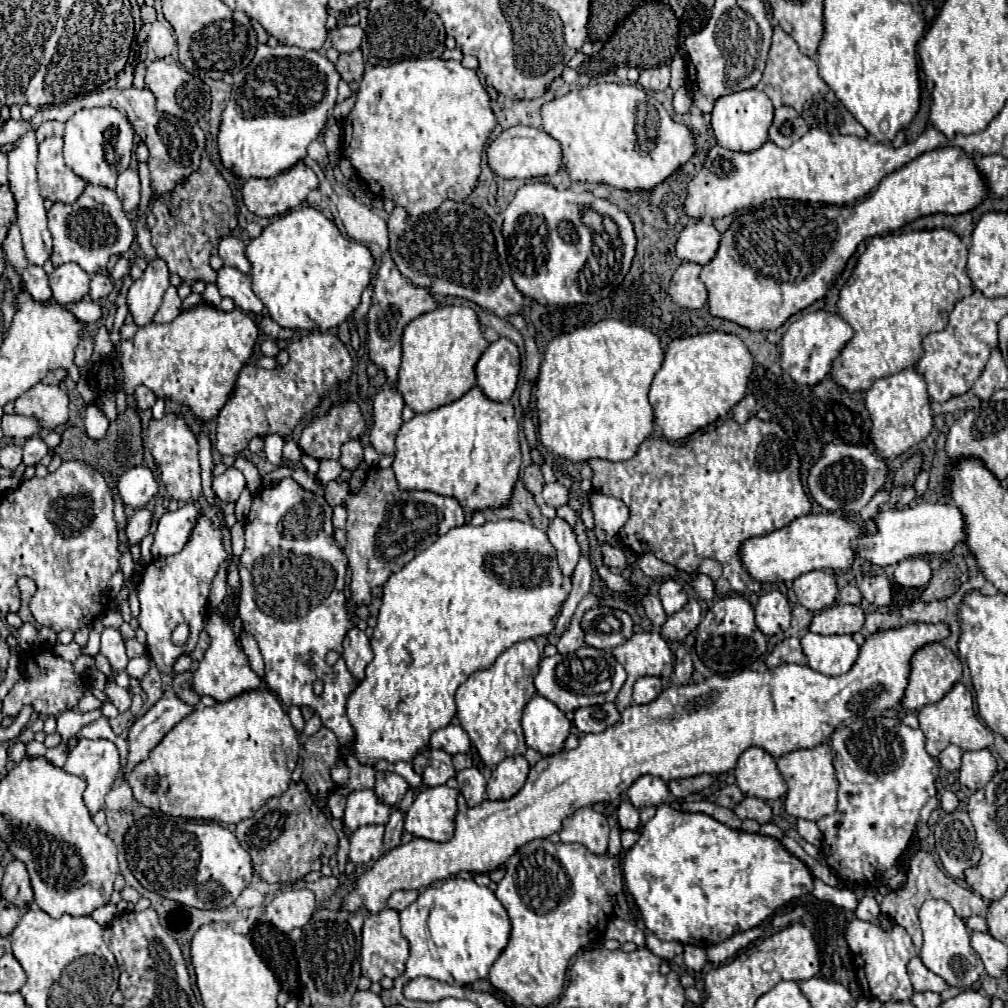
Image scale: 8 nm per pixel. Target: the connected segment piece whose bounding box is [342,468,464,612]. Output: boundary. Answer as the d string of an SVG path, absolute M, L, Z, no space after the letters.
M390 468L370 472L364 488L348 498L346 520L346 546L344 554L352 570L348 610L356 606L368 606L372 602L374 586L382 586L390 574L408 564L418 552L426 550L446 534L452 526L464 524L464 510L452 496L440 496L434 492L400 492L394 472Z

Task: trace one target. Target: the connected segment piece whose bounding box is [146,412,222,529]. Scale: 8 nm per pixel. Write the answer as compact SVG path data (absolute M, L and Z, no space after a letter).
M168 412L164 414L160 420L150 420L148 424L148 440L146 446L154 458L154 462L158 464L160 470L160 478L166 486L166 492L176 498L176 500L198 500L201 504L202 513L206 515L218 529L222 529L216 514L210 509L204 492L202 492L202 482L200 482L200 462L198 462L198 440L196 434L190 430L188 422L184 420L184 416Z

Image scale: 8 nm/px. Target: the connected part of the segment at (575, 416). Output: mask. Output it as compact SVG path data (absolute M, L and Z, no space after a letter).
M600 320L594 326L582 326L564 333L548 342L536 380L534 412L538 418L538 440L548 452L574 464L582 464L592 458L612 462L632 458L654 426L648 388L664 360L658 336L642 326L628 326L620 320Z

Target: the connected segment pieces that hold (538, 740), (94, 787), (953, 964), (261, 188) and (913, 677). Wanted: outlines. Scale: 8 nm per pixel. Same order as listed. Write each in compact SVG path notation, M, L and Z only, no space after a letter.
M538 694L524 708L522 730L526 744L542 756L552 756L564 748L570 726L564 712Z
M80 738L76 748L68 752L64 770L86 780L88 788L84 792L84 802L90 814L94 816L104 806L104 796L110 792L118 776L120 770L118 748L110 740Z
M926 900L920 908L920 926L924 932L924 944L920 950L924 966L940 974L954 988L972 986L984 972L984 964L970 946L970 934L966 930L966 924L962 922L962 918L956 916L952 906L944 900Z
M298 162L290 170L282 172L276 178L250 178L250 180L246 180L242 186L242 198L244 198L244 204L248 206L250 212L254 212L256 216L268 218L268 216L284 214L288 210L298 208L306 200L308 192L314 188L318 188L318 178L316 178L314 170L308 168L304 162Z
M938 642L926 644L918 648L910 660L910 676L908 686L902 696L902 708L904 710L920 710L926 704L938 702L962 676L962 664L956 654L952 654L948 648L944 648Z

